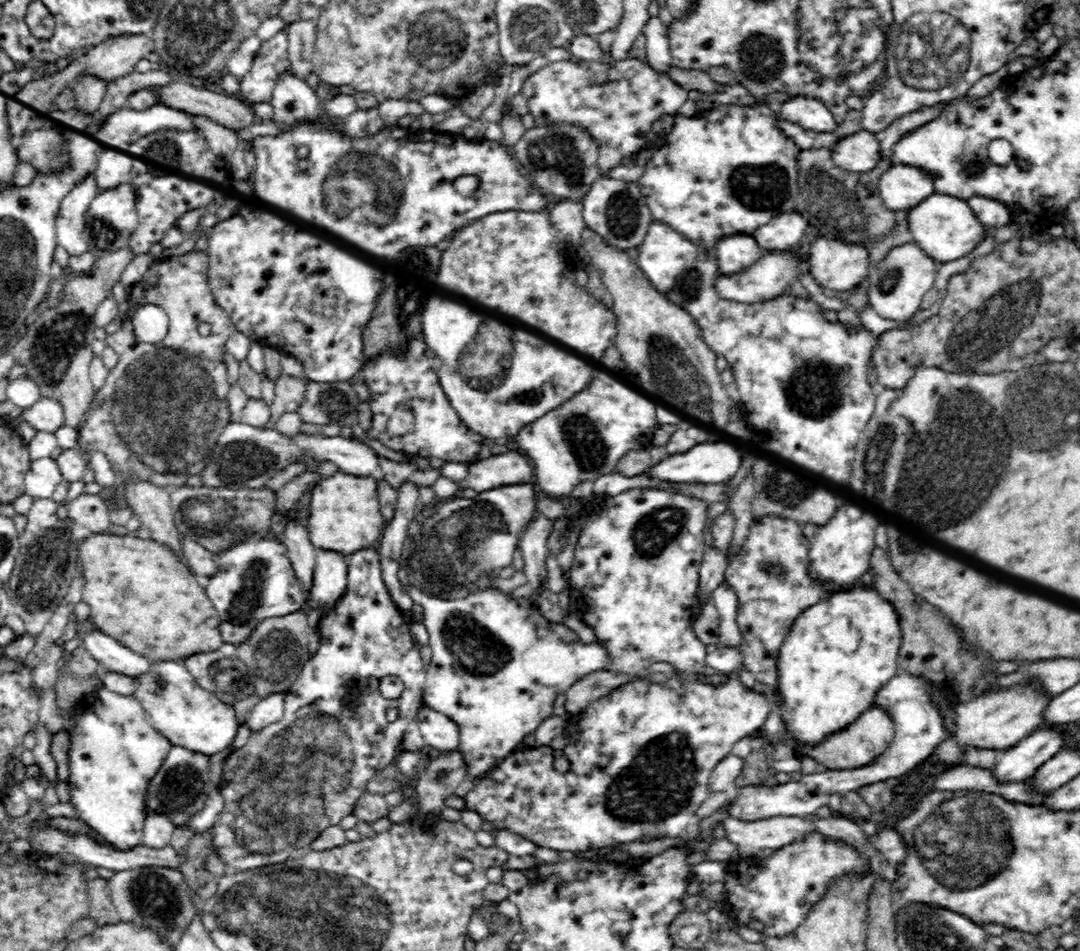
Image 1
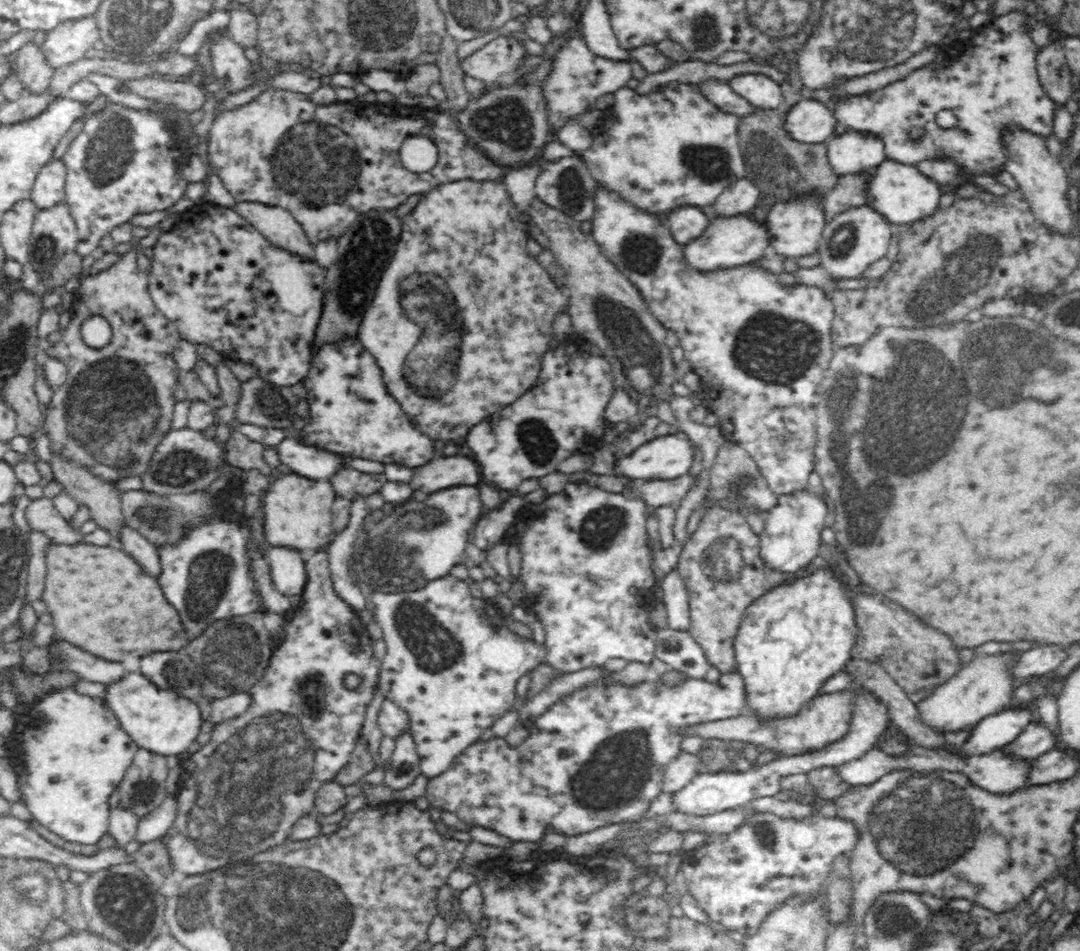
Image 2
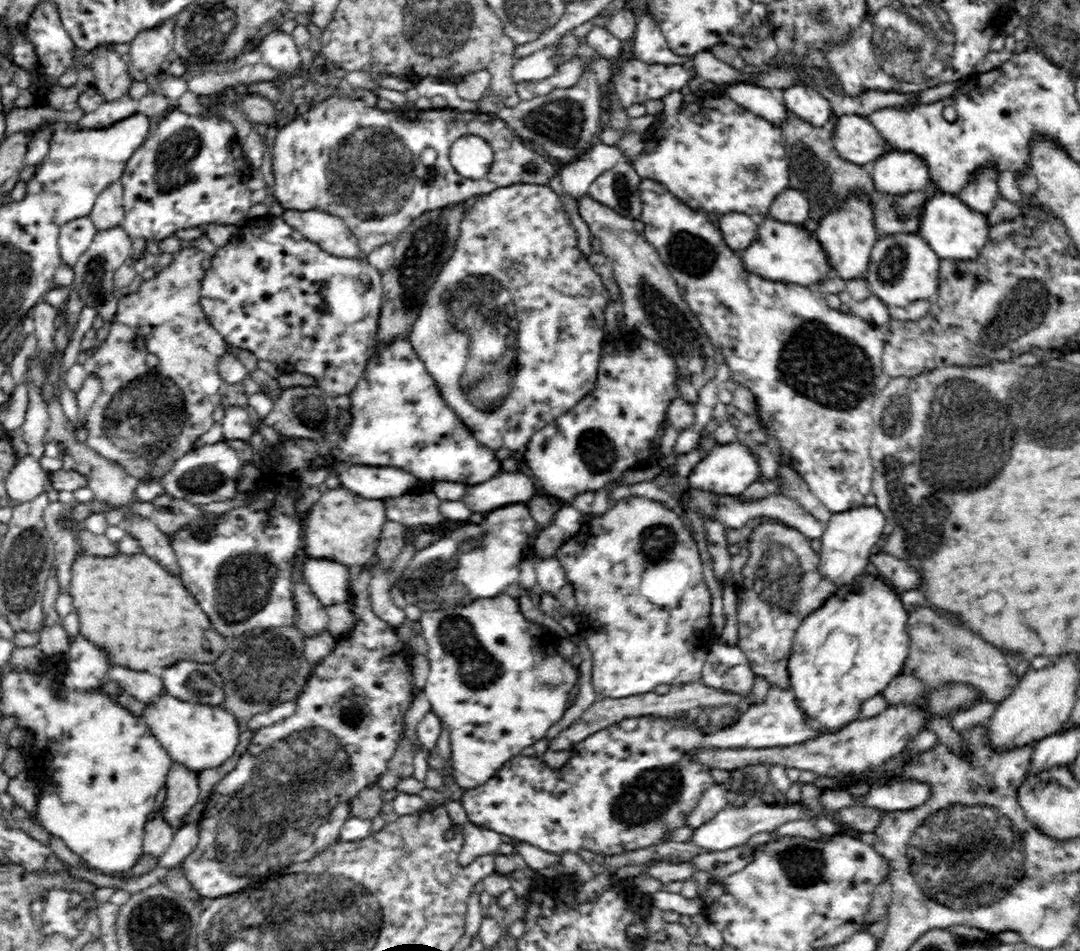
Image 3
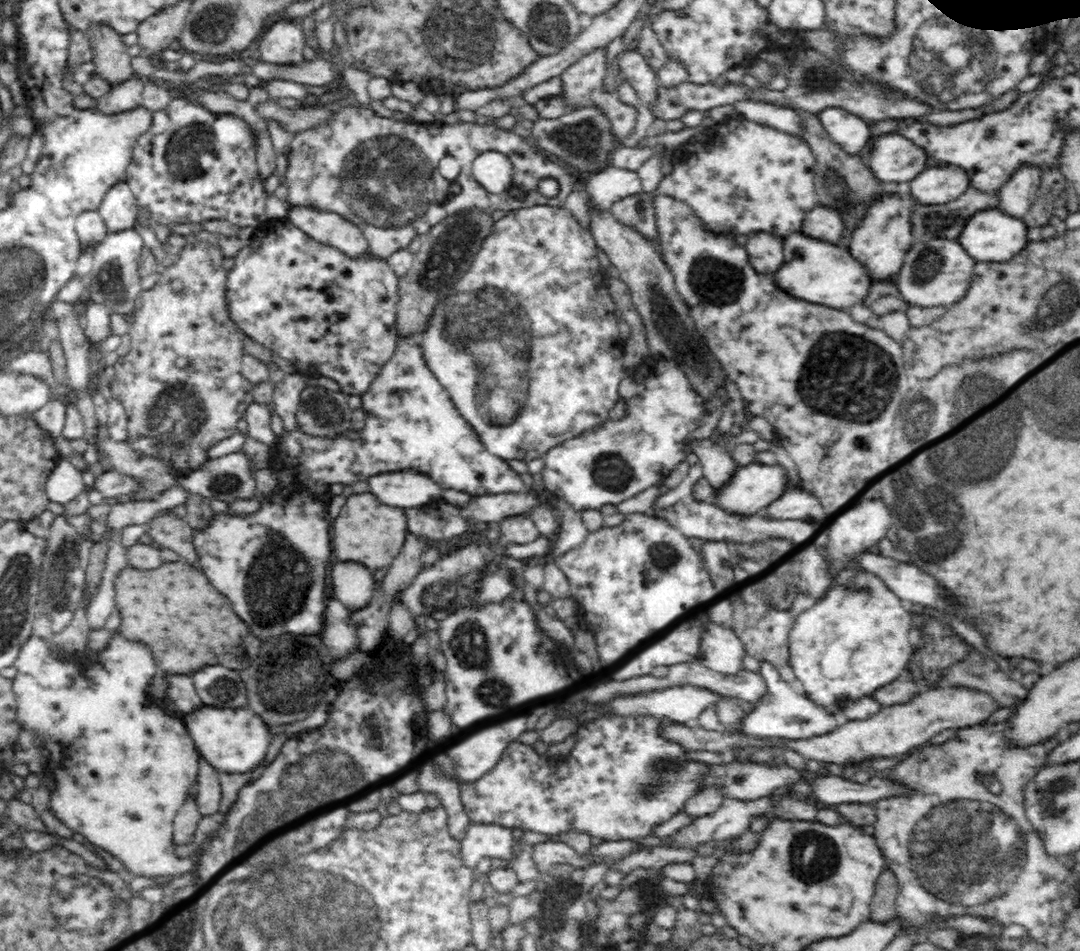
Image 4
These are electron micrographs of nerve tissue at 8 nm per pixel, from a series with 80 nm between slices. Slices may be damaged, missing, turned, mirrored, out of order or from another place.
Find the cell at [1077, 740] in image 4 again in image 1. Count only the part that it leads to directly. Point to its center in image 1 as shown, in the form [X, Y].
[1021, 761]

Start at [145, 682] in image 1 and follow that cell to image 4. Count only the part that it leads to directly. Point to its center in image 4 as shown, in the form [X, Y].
[234, 740]

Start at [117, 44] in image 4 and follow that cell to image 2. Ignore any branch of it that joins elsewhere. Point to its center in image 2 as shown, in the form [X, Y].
[35, 76]

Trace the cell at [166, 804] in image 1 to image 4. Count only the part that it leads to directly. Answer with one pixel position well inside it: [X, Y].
[209, 796]

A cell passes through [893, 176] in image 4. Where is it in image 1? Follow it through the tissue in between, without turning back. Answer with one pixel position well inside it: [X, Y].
[860, 153]

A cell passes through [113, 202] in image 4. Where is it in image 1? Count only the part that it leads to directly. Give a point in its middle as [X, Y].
[114, 168]

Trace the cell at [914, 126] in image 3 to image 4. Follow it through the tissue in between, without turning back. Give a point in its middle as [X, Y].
[1025, 135]

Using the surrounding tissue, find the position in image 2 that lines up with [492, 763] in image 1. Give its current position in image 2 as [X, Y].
[452, 752]

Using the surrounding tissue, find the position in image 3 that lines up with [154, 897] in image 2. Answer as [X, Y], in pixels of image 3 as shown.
[186, 915]

